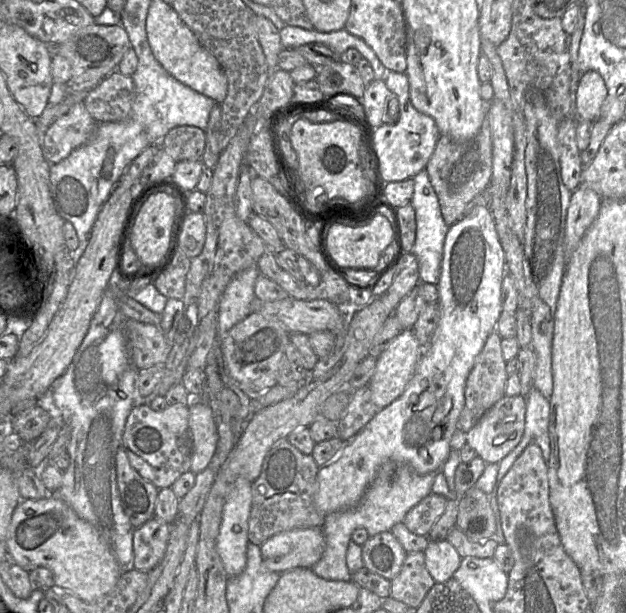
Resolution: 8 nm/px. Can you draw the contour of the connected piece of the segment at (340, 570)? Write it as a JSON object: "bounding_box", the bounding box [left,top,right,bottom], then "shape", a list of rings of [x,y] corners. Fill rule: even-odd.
{"bounding_box":[311,461,436,581],"shape":[[[386,461],[379,467],[372,484],[355,506],[335,511],[324,516],[322,533],[325,549],[319,561],[311,568],[325,580],[350,581],[352,575],[346,564],[346,553],[352,533],[364,528],[369,537],[385,531],[404,520],[410,509],[431,493],[431,486],[436,473],[417,474],[409,467]]]}

